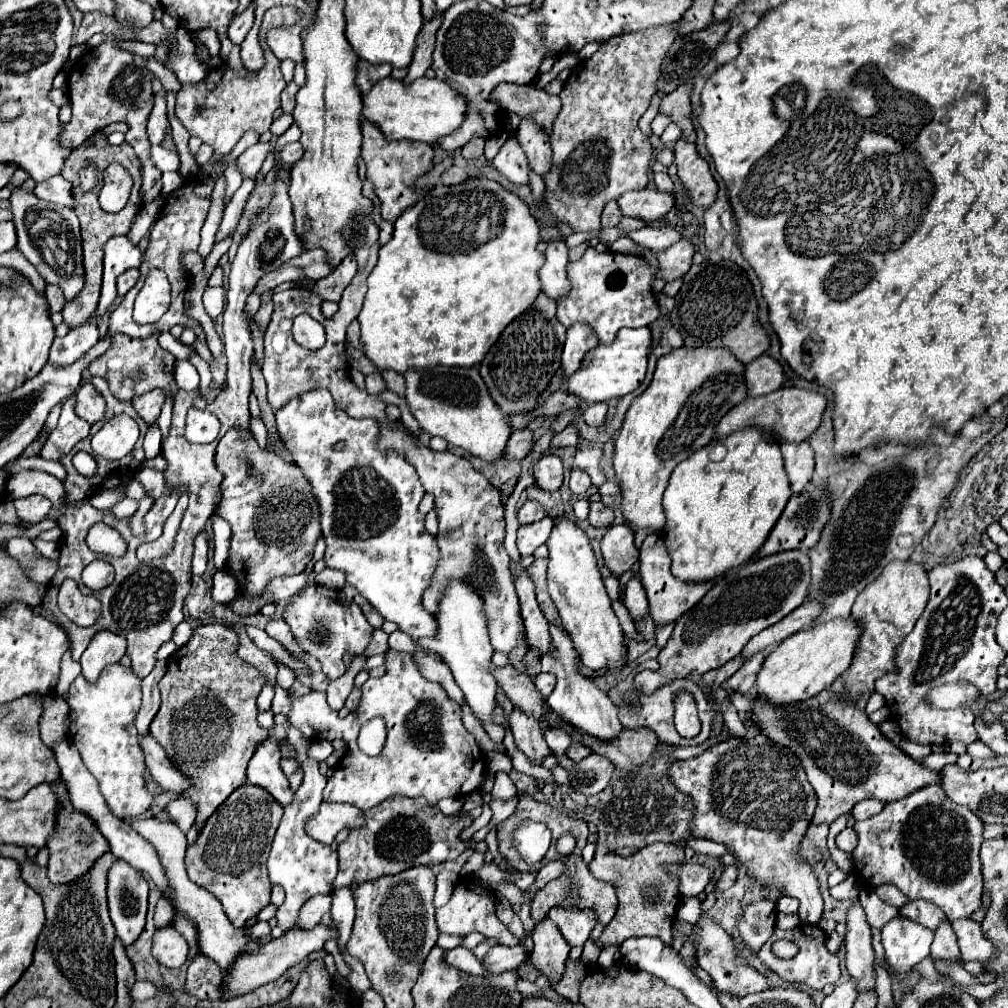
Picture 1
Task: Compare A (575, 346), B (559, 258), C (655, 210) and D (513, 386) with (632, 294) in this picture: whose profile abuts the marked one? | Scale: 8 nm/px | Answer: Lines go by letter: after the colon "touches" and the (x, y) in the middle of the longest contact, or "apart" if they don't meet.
A: touches (588, 327)
B: touches (567, 280)
C: apart
D: touches (558, 318)

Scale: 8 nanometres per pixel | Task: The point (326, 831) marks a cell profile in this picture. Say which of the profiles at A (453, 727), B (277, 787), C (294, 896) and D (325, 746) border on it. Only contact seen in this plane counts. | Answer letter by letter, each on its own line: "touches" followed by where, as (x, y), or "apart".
A: touches (344, 803)
B: apart
C: touches (307, 833)
D: apart

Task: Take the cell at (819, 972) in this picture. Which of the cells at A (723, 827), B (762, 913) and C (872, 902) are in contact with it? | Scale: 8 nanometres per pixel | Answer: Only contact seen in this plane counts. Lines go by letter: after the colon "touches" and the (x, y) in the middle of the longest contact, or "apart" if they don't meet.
A: touches (809, 924)
B: touches (766, 940)
C: apart

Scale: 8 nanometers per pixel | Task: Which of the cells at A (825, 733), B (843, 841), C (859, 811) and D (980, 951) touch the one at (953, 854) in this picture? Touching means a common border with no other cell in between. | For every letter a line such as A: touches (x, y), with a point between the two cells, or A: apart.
A: touches (913, 792)
B: touches (856, 839)
C: touches (872, 816)
D: touches (960, 918)

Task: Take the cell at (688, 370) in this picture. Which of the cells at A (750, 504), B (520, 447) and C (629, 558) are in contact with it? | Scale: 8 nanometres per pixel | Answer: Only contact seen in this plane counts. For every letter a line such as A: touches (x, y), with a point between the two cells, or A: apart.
A: touches (668, 482)
B: apart
C: touches (629, 527)

